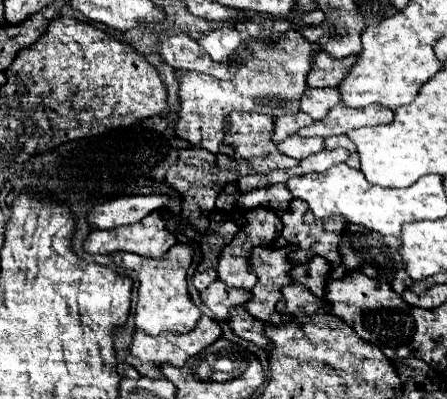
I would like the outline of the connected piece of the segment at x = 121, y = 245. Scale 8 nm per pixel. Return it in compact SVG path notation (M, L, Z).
M156 211L134 225L92 231L84 241L84 249L88 253L128 251L142 257L162 257L174 243L176 239L166 229L166 219Z

